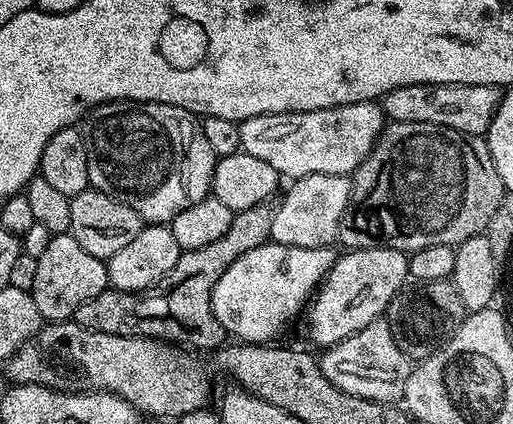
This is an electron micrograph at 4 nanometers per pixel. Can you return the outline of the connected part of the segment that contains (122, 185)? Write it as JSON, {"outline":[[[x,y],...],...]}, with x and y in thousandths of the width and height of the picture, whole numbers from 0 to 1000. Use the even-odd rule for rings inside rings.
{"outline":[[[218,238],[212,248],[191,248],[177,259],[168,278],[166,330],[170,337],[170,392],[173,394],[173,436],[175,443],[193,446],[199,455],[214,455],[244,476],[283,526],[296,531],[326,531],[343,512],[353,507],[365,488],[376,488],[380,479],[392,479],[411,455],[411,425],[419,401],[421,368],[407,335],[400,328],[400,309],[392,292],[390,278],[382,269],[361,262],[353,252],[337,252],[322,243],[290,243],[288,238]]]}

